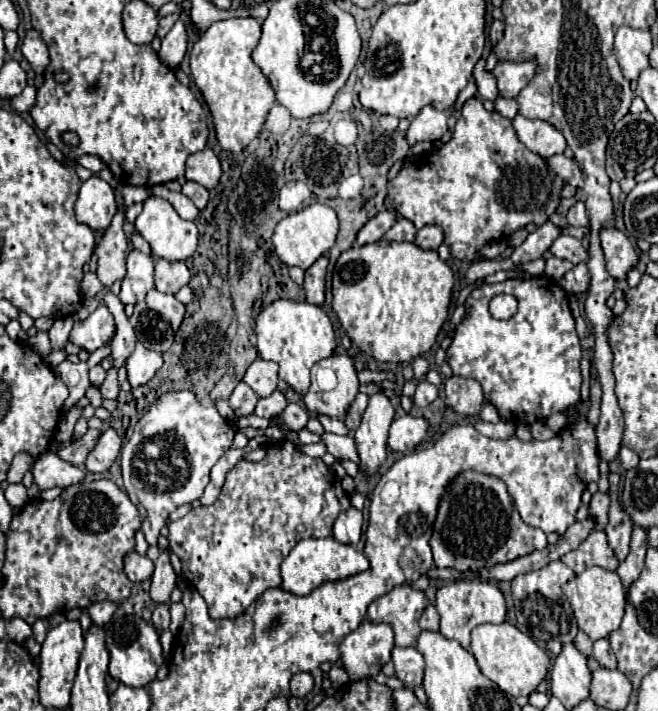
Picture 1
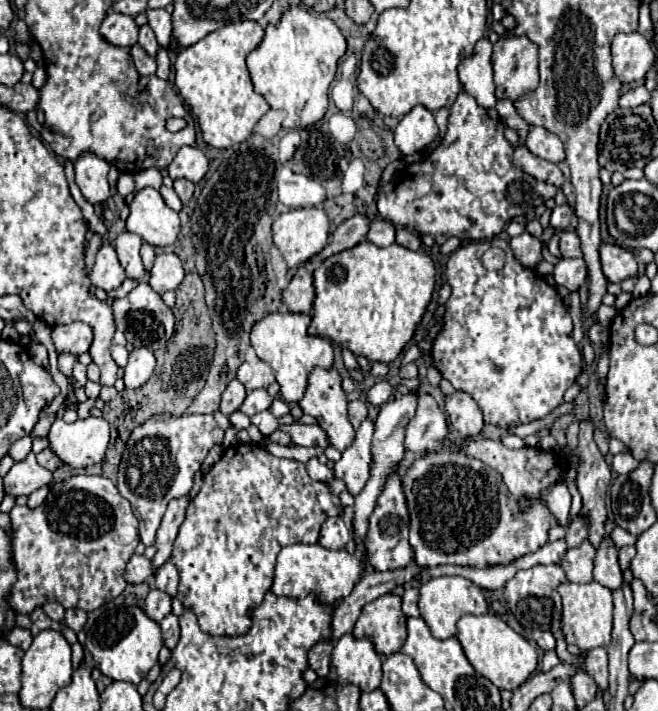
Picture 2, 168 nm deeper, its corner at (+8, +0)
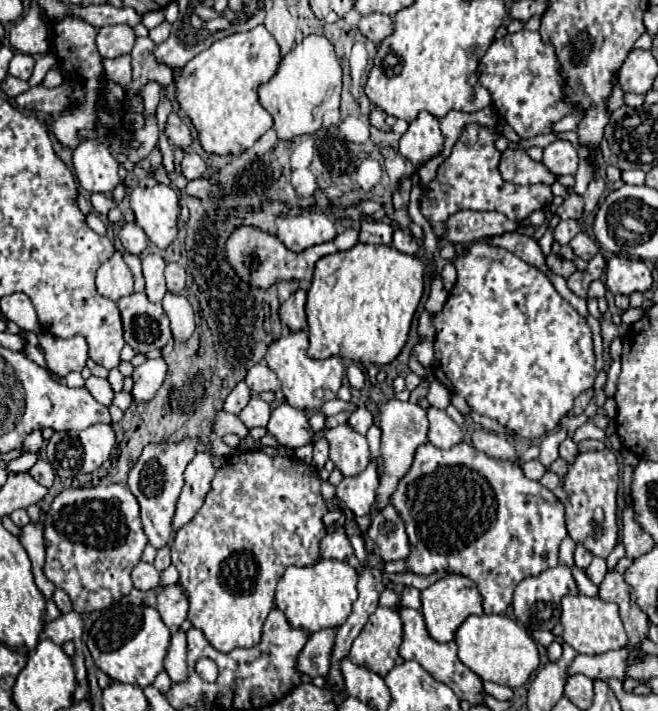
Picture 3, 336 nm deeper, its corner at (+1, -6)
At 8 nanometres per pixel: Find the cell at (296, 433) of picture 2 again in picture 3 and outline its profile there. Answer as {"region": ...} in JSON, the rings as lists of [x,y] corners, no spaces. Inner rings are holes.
{"region":[[[281,404],[273,410],[267,424],[267,432],[273,434],[285,448],[301,448],[313,442],[313,430],[309,420],[297,408]]]}

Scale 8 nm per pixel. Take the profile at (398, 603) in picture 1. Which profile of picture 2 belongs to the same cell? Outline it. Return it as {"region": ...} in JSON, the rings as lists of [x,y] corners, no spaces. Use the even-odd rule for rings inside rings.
{"region":[[[384,594],[368,602],[352,630],[354,638],[372,638],[378,654],[390,656],[400,650],[406,640],[406,616],[396,594]]]}

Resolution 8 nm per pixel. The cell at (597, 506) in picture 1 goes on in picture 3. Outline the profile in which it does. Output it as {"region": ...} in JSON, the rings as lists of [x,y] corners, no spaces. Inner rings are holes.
{"region":[[[577,544],[577,548],[575,548],[575,564],[585,570],[585,566],[587,566],[591,560],[593,560],[593,554],[587,552],[587,548],[583,548],[581,544]]]}

